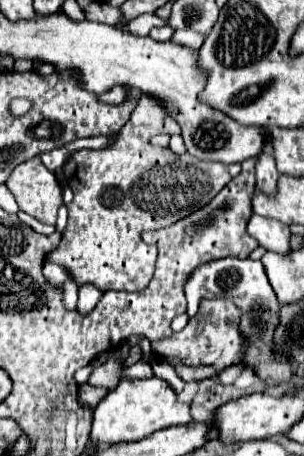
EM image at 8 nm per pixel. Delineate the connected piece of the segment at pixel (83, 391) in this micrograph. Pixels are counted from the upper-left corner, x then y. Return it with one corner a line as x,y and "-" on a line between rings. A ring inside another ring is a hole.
89,383
79,385
79,399
81,399
85,405
93,407
93,409
95,409
95,405
99,405
99,401
101,401
107,393
109,393
107,387
95,387
95,385
89,385

